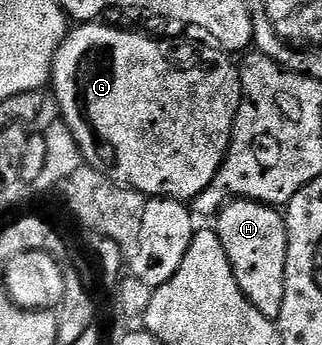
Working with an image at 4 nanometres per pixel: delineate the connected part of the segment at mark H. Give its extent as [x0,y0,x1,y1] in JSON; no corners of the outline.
[215,199,287,319]

